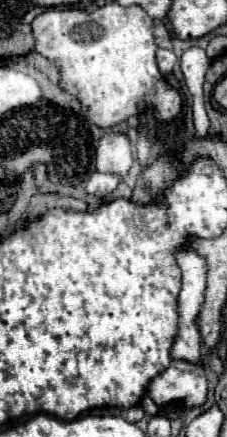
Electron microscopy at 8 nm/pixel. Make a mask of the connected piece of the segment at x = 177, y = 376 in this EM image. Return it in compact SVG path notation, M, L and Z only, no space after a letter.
M176 361L156 375L148 385L148 395L158 407L168 403L182 403L186 409L202 407L206 401L206 375L204 367L190 361Z

